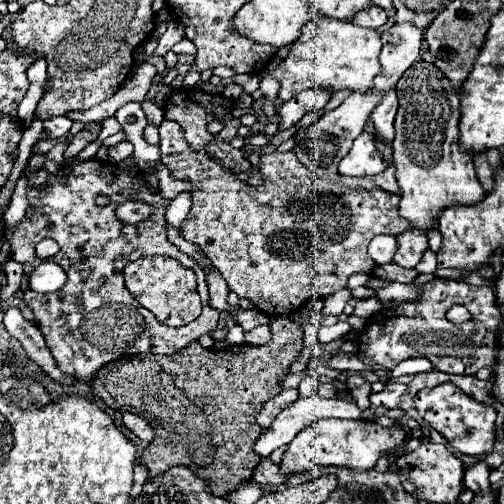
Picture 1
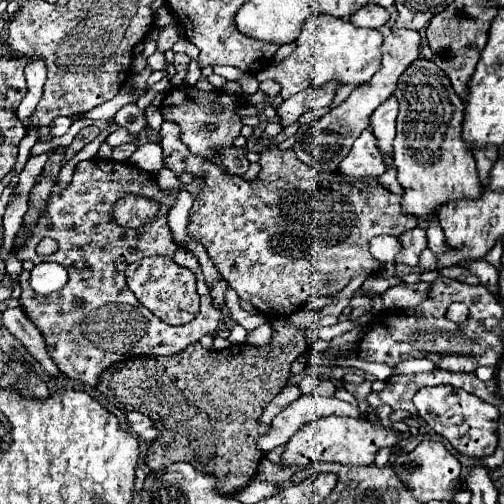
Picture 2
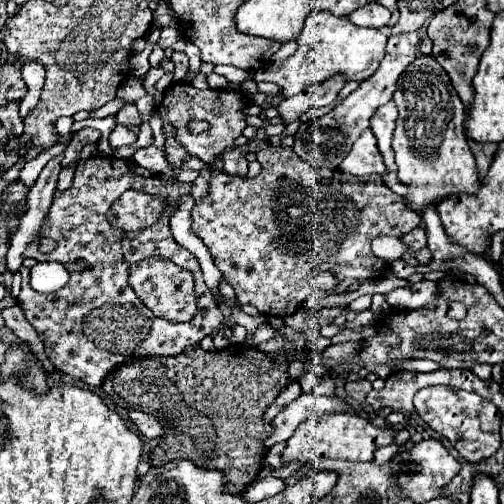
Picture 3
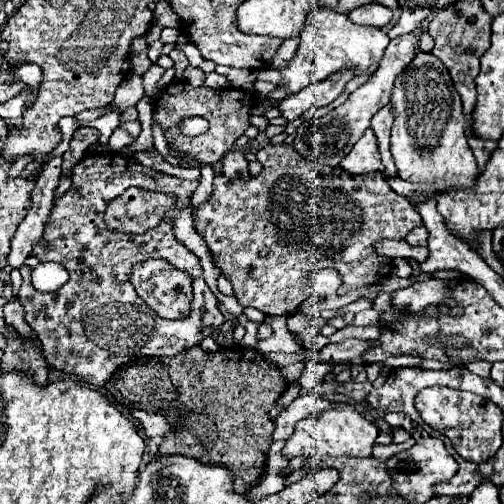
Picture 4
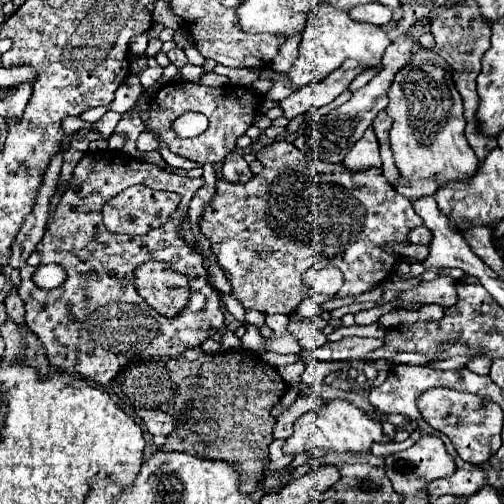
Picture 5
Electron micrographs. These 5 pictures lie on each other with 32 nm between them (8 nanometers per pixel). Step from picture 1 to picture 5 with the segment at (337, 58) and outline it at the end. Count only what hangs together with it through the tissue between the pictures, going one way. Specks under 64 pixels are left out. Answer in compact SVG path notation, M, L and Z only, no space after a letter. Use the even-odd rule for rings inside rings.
M320 4L310 12L306 20L306 26L302 30L302 42L298 48L298 58L294 60L286 76L292 84L292 90L300 90L306 84L324 80L330 72L340 68L348 58L366 64L366 68L374 68L382 60L382 54L388 48L388 44L390 38L384 32L384 28L372 24L358 24L350 20L348 12L340 12L330 4Z

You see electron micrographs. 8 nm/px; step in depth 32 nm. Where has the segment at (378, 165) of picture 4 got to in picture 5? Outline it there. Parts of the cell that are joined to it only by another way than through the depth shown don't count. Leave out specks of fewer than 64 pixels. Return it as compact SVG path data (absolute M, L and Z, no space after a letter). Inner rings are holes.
M372 128L364 132L364 136L354 144L354 148L346 154L342 164L348 170L370 170L370 168L380 168L380 152L378 152L378 138Z

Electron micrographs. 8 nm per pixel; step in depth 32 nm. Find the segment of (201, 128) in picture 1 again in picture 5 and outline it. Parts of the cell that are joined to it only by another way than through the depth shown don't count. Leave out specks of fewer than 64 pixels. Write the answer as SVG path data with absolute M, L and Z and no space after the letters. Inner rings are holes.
M170 82L164 88L158 90L158 94L150 100L150 130L154 134L160 134L162 140L168 144L168 148L174 154L188 156L196 162L220 162L230 154L236 146L236 140L248 130L252 124L252 116L256 114L256 108L262 104L262 96L252 88L240 88L226 84L222 88L210 88L210 86L196 86L190 82ZM186 112L198 112L204 114L210 122L208 130L196 138L180 138L172 130L172 124L178 116Z

